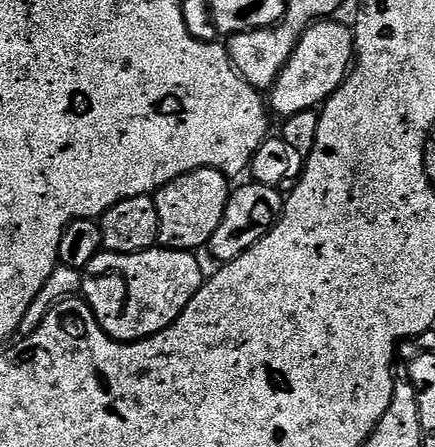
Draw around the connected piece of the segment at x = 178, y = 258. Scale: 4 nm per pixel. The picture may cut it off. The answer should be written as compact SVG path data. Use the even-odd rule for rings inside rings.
M154 247L138 253L110 253L102 251L87 263L81 274L80 296L93 309L97 321L110 337L116 341L144 341L147 337L157 337L191 303L191 299L203 284L201 265L197 262L198 254L183 249Z

